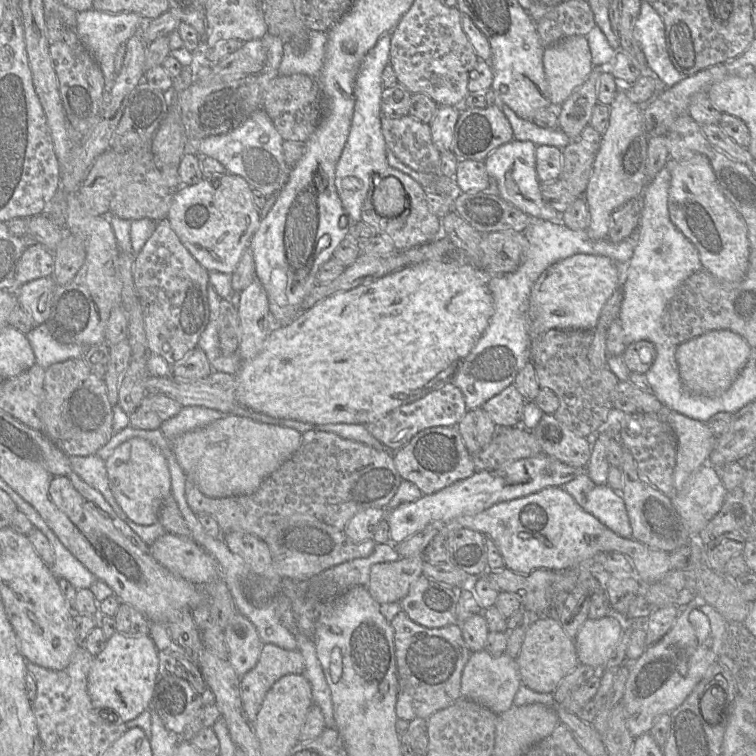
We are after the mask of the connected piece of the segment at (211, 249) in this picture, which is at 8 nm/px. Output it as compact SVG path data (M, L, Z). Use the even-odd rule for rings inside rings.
M228 172L192 186L181 186L174 195L167 219L182 244L208 272L232 274L242 254L250 248L261 221L252 192L243 177Z

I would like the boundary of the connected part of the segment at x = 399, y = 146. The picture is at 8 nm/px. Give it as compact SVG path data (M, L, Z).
M381 115L386 147L406 166L430 174L440 173L440 152L434 146L430 126L409 115L389 118Z

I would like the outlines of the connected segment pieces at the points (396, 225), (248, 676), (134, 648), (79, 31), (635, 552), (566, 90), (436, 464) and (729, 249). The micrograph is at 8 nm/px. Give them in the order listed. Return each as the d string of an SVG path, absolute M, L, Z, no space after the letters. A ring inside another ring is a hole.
M390 166L385 171L373 175L371 186L361 208L361 221L372 226L377 235L387 237L393 243L396 251L406 250L430 242L442 233L440 218L434 215L428 207L426 190L411 176ZM390 176L397 178L402 183L406 192L406 207L400 215L389 218L377 214L372 204L372 196L375 185Z
M271 643L264 644L257 664L240 679L240 697L249 720L254 723L265 695L277 680L288 674L302 674L303 670L304 658L297 649L285 650Z
M116 632L108 638L105 648L94 656L88 675L88 694L92 705L96 709L114 711L122 722L136 718L150 707L157 676L159 673L158 650L149 635L126 636Z
M90 9L77 14L75 32L99 65L106 81L106 91L111 90L117 77L115 71L115 56L119 47L133 36L144 21L149 20L144 20L134 12L105 13Z
M546 487L528 496L497 503L478 514L459 516L442 526L440 534L448 537L462 528L491 537L501 551L505 567L518 573L531 573L539 568L565 569L597 553L609 552L629 557L642 584L657 582L672 570L669 553L651 549L633 537L617 535L586 512L563 487Z
M565 37L544 48L543 67L551 106L558 109L593 70L586 37Z
M437 426L418 432L405 446L393 452L394 465L402 479L413 482L425 495L433 494L476 472L471 454L456 426Z
M696 154L682 161L669 159L665 166L671 174L668 193L670 219L698 250L703 269L721 280L736 282L743 279L748 269L750 253L747 227L741 215L720 190L709 159L703 154Z

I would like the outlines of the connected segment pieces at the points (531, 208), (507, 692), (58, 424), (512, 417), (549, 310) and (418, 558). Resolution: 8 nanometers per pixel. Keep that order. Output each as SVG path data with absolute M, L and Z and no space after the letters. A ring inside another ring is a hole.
M516 139L499 146L484 160L487 174L492 181L492 189L532 219L559 222L562 214L546 204L542 198L541 182L536 171L536 148L537 145L531 141Z
M486 650L472 652L461 677L461 698L466 698L488 708L495 714L509 710L522 684L516 659L508 654L492 655Z
M82 357L45 369L44 395L40 404L41 431L67 456L97 453L114 434L113 413L104 380L91 372Z
M514 384L483 404L482 409L497 427L521 425L526 400Z
M576 254L551 265L531 288L531 340L554 328L594 330L603 307L619 287L620 269L607 256Z
M423 553L395 562L377 563L370 568L367 586L378 604L400 602L409 592L411 584L422 575L425 562Z

